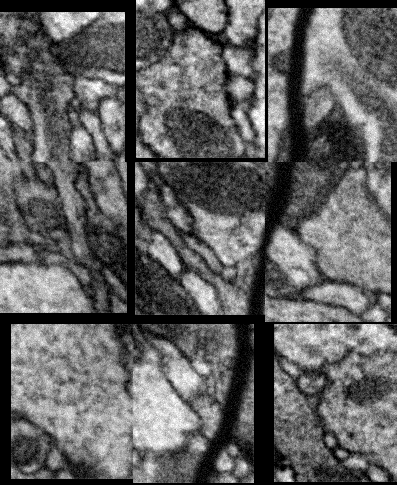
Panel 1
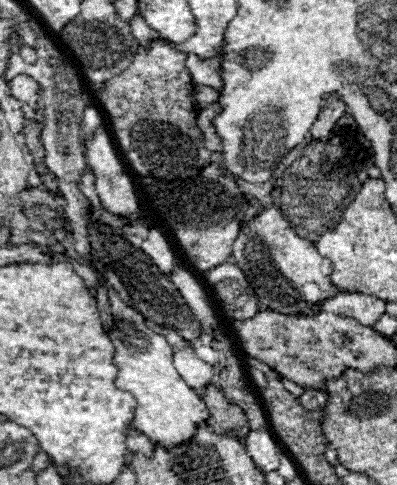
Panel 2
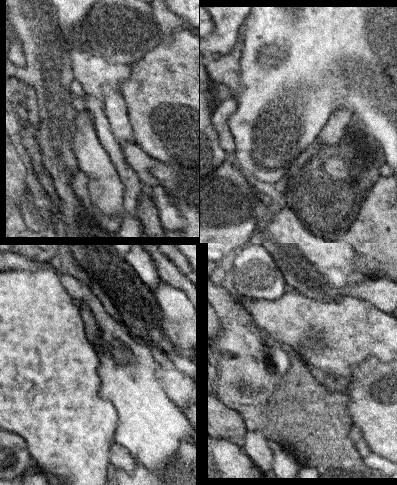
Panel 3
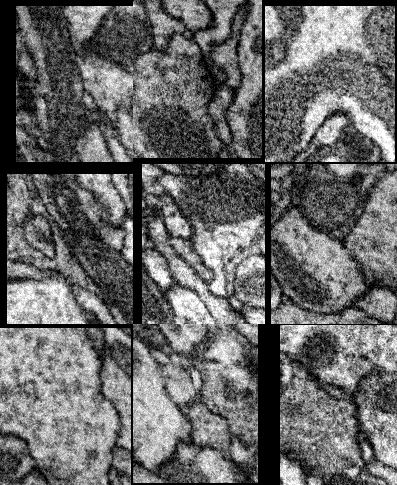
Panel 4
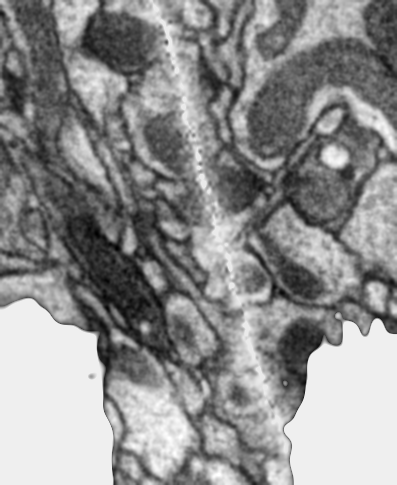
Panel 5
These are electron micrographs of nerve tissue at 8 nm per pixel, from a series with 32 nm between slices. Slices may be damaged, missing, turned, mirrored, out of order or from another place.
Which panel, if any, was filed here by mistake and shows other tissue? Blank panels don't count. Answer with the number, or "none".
none

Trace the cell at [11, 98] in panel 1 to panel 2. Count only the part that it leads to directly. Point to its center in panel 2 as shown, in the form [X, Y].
[22, 87]

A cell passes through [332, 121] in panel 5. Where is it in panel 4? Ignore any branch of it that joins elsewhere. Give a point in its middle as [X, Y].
[329, 135]

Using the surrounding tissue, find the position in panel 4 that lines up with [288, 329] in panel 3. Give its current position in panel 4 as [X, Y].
[294, 338]

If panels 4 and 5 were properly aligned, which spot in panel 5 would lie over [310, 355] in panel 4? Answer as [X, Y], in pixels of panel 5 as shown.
[293, 349]

